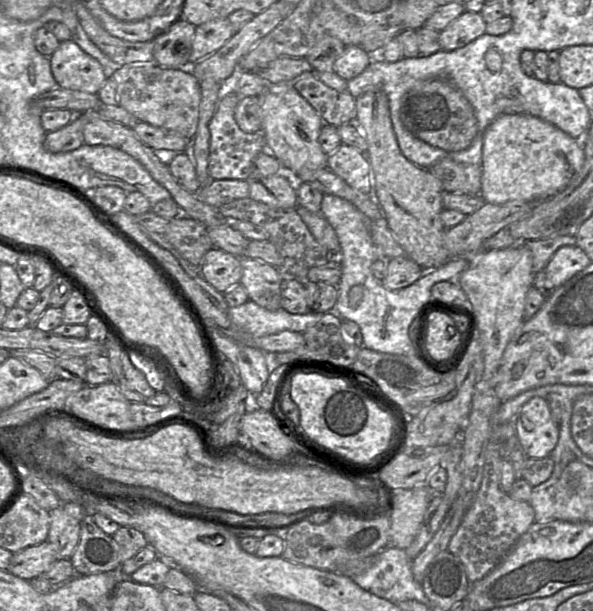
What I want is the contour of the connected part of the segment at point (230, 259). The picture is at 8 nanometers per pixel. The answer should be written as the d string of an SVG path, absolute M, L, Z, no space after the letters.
M217 247L204 254L199 269L203 278L222 293L239 284L242 276L240 257Z

